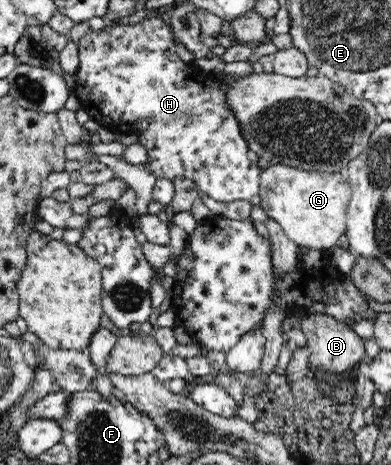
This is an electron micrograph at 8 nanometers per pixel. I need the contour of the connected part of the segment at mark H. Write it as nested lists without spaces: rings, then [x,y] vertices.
[[[160,17],[146,18],[138,24],[130,25],[113,25],[106,27],[104,32],[92,31],[83,36],[78,43],[79,46],[79,70],[76,72],[76,84],[74,87],[75,97],[80,102],[80,109],[86,110],[90,119],[95,120],[99,125],[109,128],[118,134],[128,136],[129,134],[137,134],[140,144],[144,144],[147,150],[146,168],[159,178],[168,178],[170,180],[175,177],[188,178],[192,180],[200,191],[203,191],[212,199],[218,202],[232,202],[233,200],[250,201],[253,196],[258,195],[259,179],[262,168],[246,157],[248,151],[248,143],[244,141],[242,133],[240,133],[239,121],[234,117],[233,112],[226,107],[226,96],[222,89],[225,88],[226,76],[214,76],[214,74],[202,74],[194,64],[185,64],[180,60],[180,56],[176,53],[176,44],[173,42],[170,25],[166,25]]]

